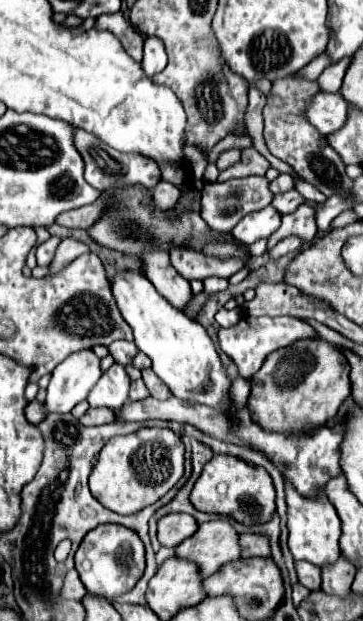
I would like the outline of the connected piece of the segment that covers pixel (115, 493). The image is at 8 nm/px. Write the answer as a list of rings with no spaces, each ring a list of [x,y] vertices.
[[[142,427],[130,435],[112,437],[100,451],[90,475],[92,495],[120,515],[138,513],[168,493],[184,473],[184,443],[168,427]]]

